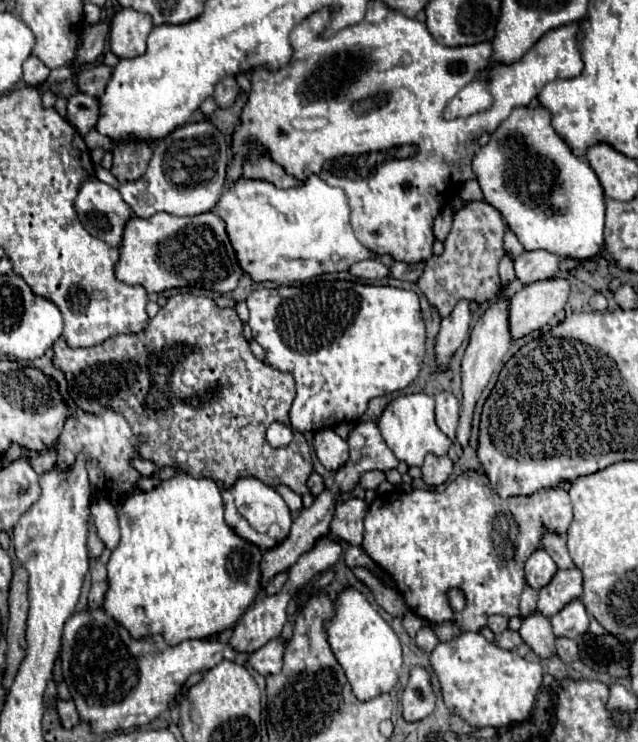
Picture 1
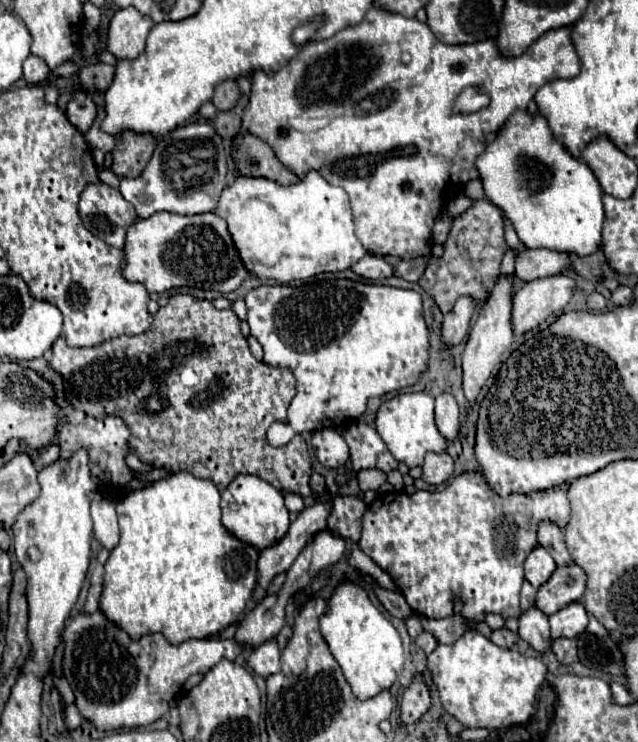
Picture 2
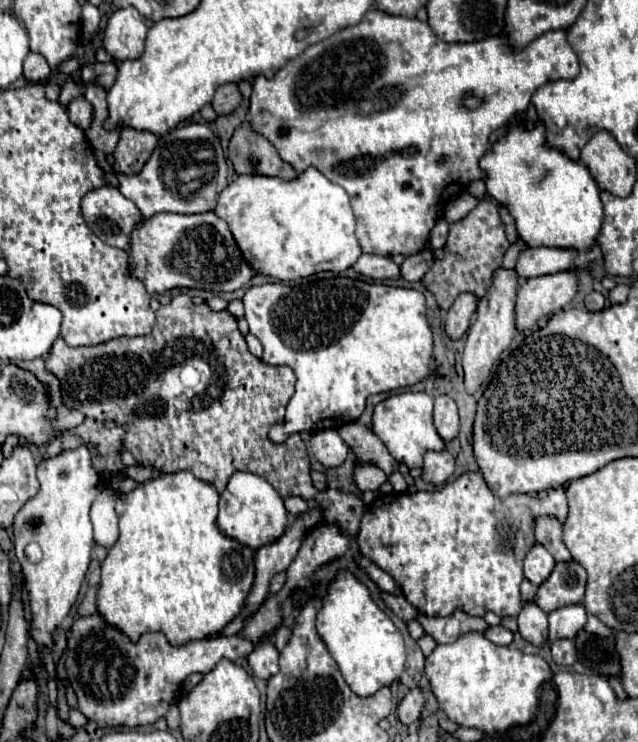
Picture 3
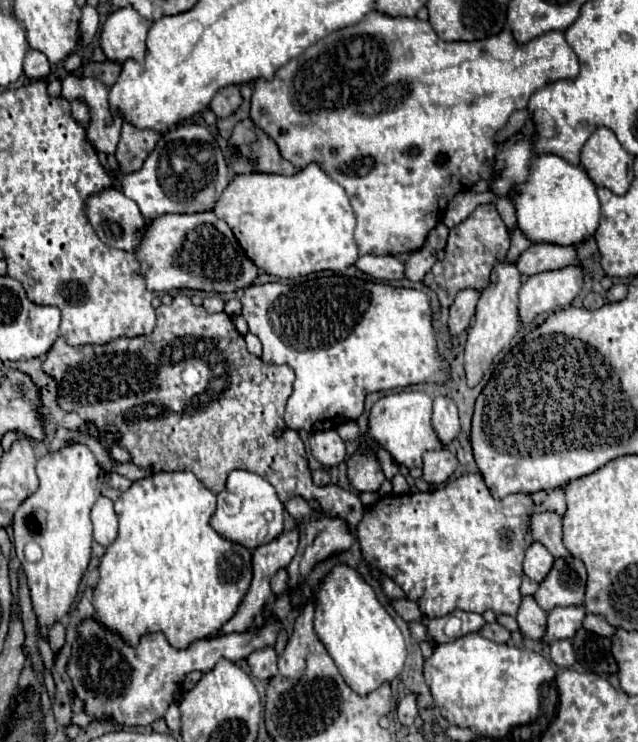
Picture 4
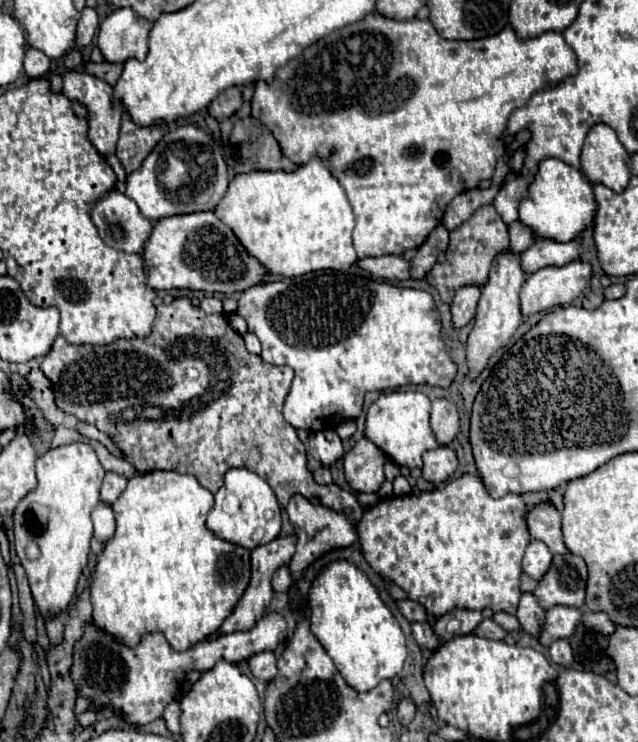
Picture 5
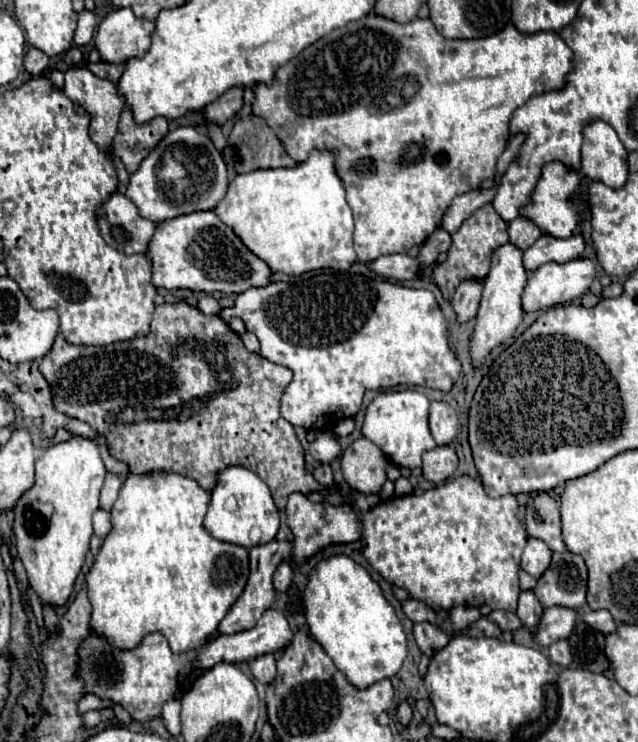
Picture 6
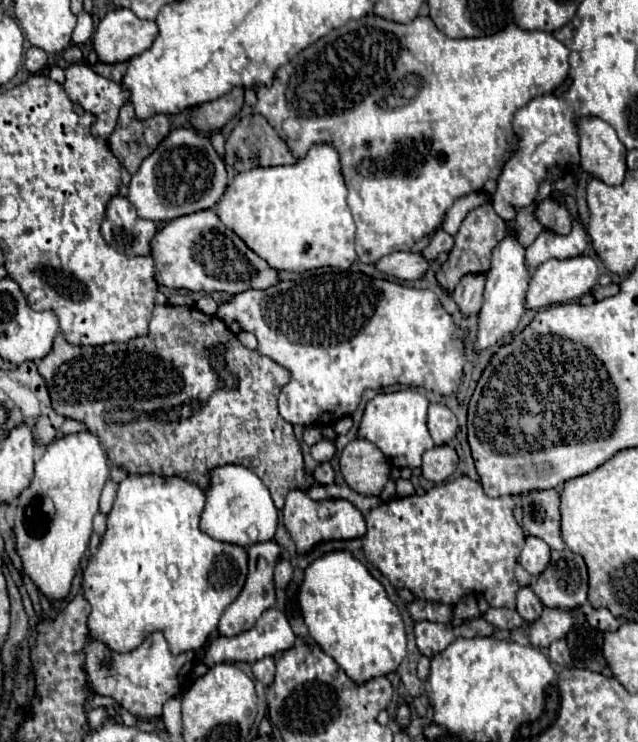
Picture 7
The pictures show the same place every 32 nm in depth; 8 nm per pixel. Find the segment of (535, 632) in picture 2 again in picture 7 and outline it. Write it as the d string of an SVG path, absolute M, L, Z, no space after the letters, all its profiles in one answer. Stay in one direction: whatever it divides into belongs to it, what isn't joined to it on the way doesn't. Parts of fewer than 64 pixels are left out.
M520 586L516 592L516 610L520 612L520 616L524 616L526 622L536 620L536 616L540 616L542 612L542 602L540 598L532 592L530 586Z

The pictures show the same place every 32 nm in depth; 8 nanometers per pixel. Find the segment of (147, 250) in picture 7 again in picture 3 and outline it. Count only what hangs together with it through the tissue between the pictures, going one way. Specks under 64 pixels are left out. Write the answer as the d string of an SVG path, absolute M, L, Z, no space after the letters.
M112 186L88 192L82 200L82 214L102 242L122 250L130 250L130 234L142 222L136 204Z

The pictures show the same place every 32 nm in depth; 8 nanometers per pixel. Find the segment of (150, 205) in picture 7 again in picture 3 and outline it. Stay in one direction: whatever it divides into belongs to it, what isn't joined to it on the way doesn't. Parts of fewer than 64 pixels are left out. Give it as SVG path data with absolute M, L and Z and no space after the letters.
M208 124L178 126L160 136L158 146L138 174L118 174L120 192L132 200L142 218L152 218L160 212L198 214L216 208L216 200L228 184L228 164L218 136Z

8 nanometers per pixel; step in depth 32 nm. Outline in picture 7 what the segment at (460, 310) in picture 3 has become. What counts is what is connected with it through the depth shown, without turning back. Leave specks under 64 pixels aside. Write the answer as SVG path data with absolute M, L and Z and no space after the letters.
M466 274L456 290L454 290L454 300L460 306L464 314L478 314L482 308L484 300L484 284L486 284L486 274Z

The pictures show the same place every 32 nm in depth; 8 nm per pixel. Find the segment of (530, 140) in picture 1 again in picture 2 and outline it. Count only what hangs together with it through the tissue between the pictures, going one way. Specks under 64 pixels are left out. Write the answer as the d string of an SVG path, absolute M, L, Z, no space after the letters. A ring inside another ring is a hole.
M516 110L498 134L498 138L492 144L488 144L488 148L478 156L476 166L484 184L486 198L492 204L496 204L504 212L504 216L512 220L518 238L526 248L552 248L556 252L572 252L578 256L586 256L600 246L604 222L600 184L582 160L572 158L568 150L552 138L552 132L544 116L530 116L526 110ZM522 160L532 160L534 166L524 170ZM532 180L536 180L536 188L530 186Z

